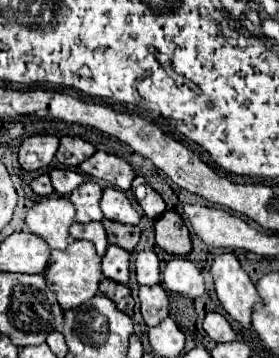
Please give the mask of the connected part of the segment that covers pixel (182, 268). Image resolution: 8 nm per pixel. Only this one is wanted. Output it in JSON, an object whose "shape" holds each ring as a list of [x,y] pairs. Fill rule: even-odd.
{"shape":[[[174,256],[164,266],[164,284],[168,290],[198,298],[204,294],[204,278],[200,270],[184,256]]]}

